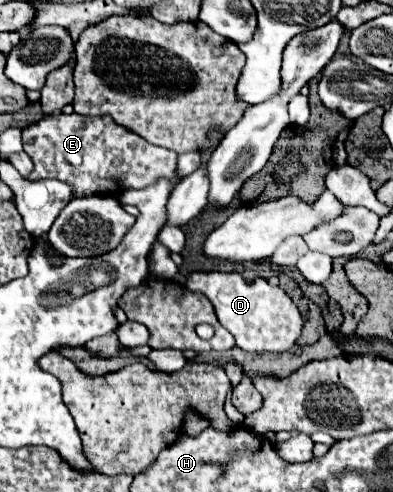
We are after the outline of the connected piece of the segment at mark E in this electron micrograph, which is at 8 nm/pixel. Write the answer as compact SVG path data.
M44 116L40 122L22 130L22 142L24 152L34 162L34 170L26 176L26 180L56 178L70 182L74 186L74 196L120 194L126 188L146 188L160 176L176 180L176 152L146 142L106 116Z

